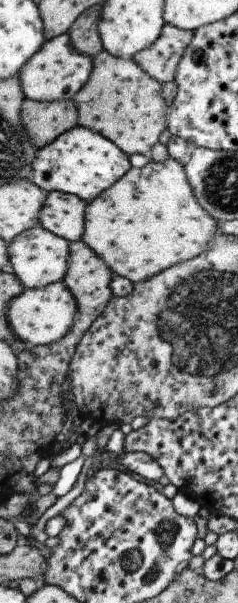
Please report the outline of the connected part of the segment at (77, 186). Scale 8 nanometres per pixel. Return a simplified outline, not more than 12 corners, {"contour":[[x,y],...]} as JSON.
{"contour":[[77,124],[36,149],[29,181],[87,203],[129,156]]}

